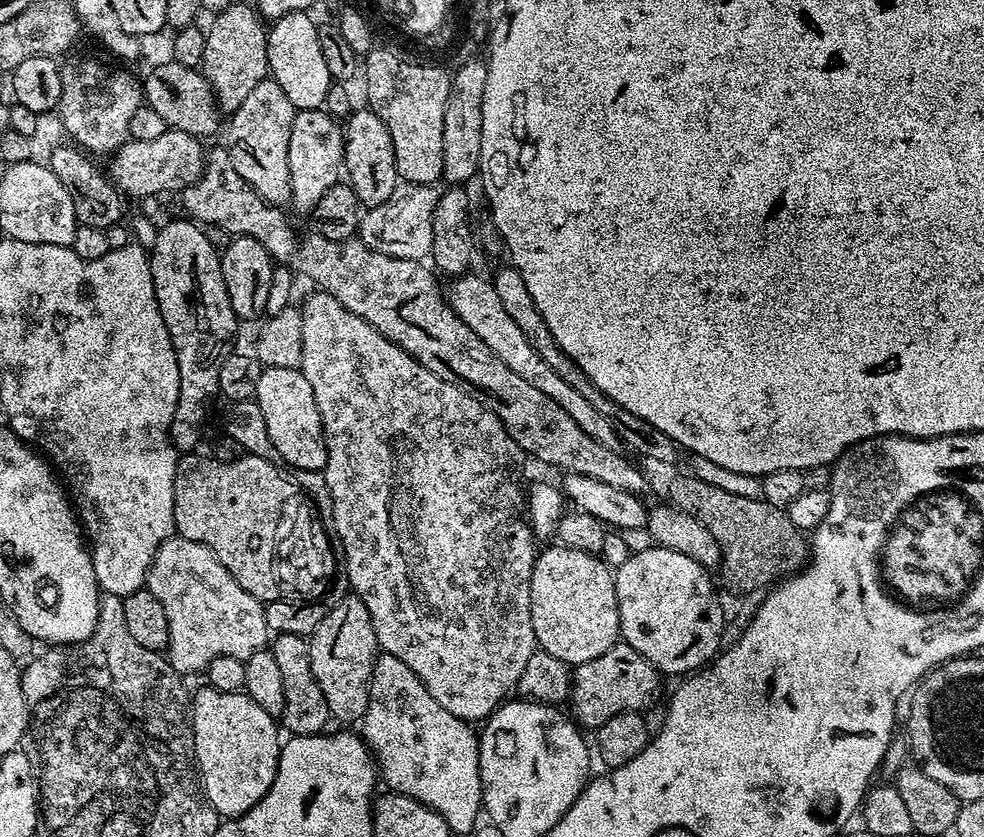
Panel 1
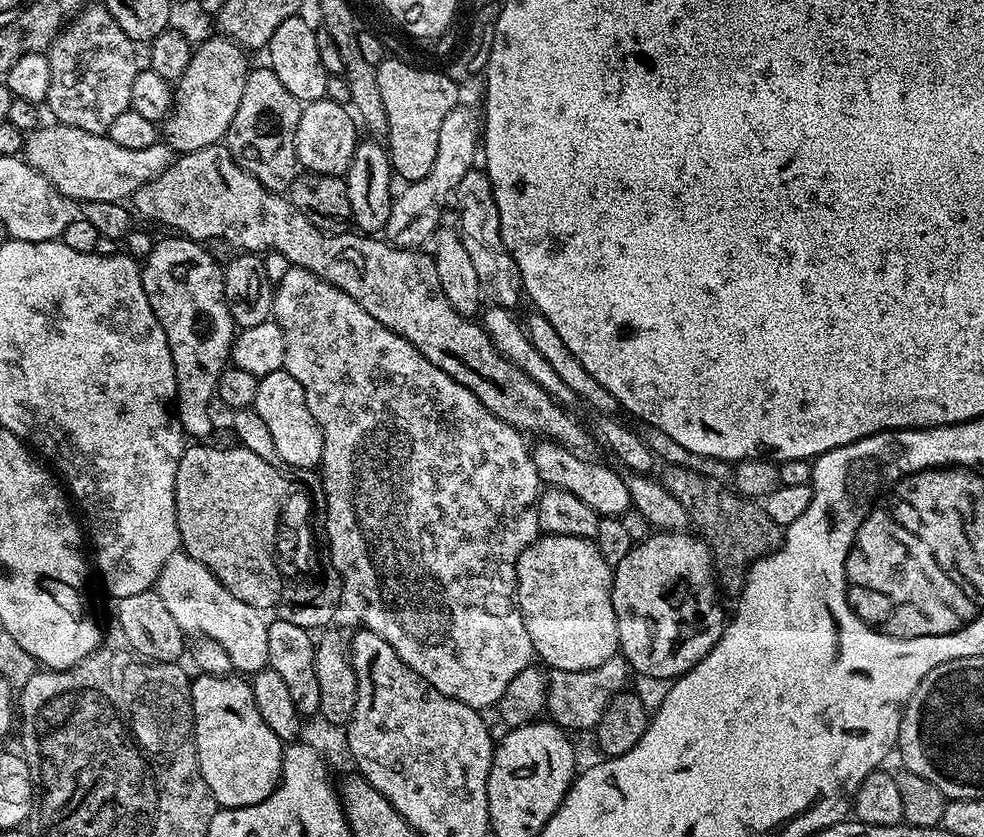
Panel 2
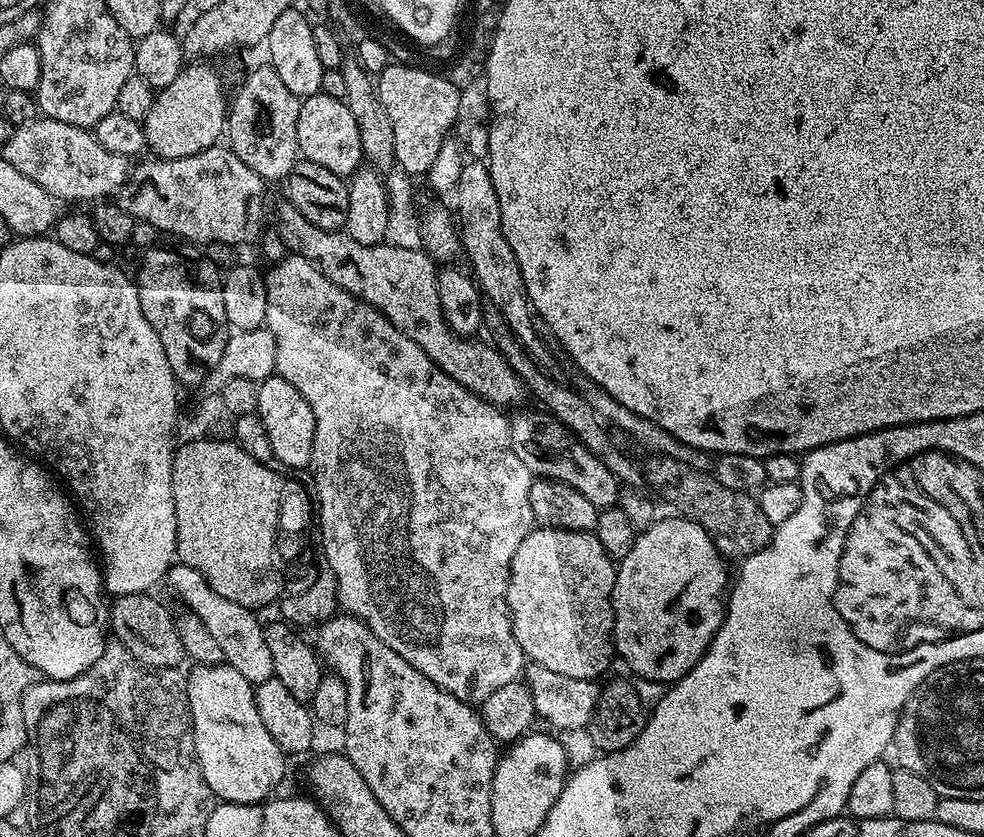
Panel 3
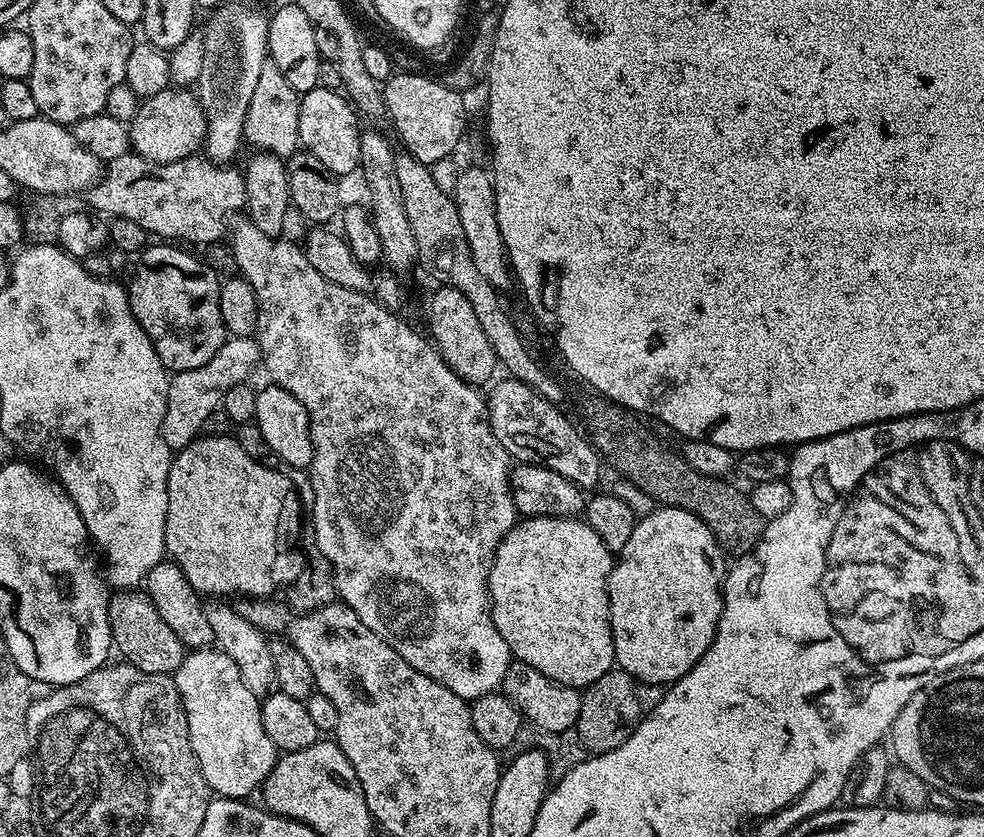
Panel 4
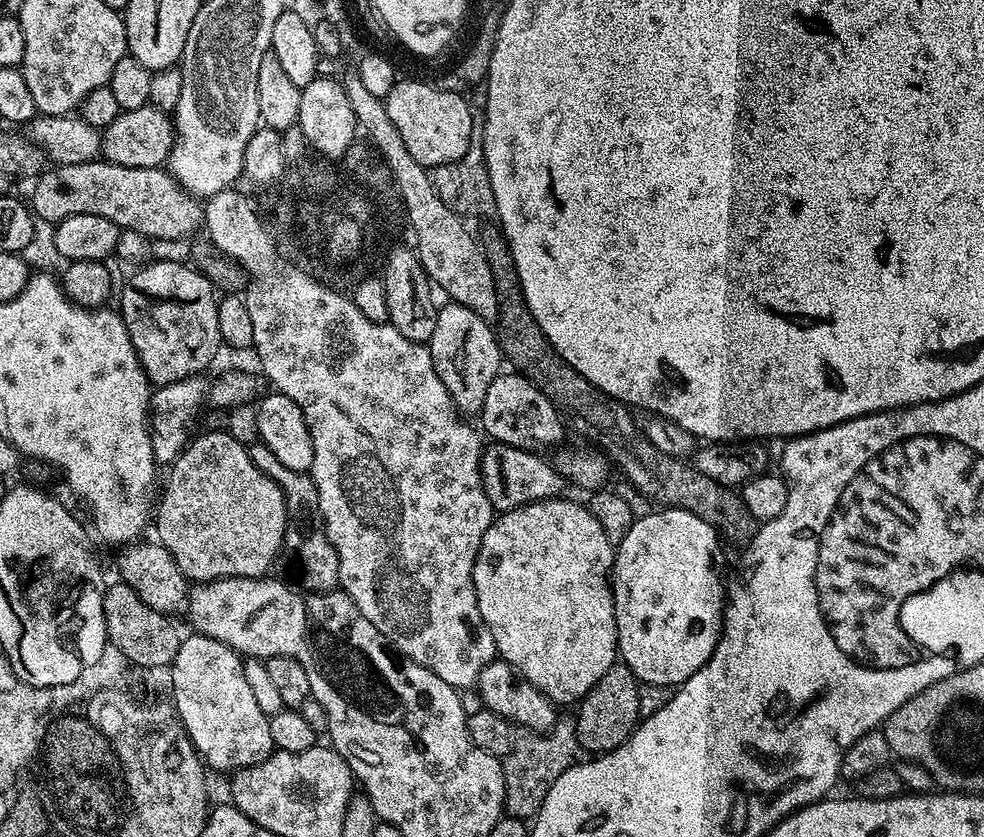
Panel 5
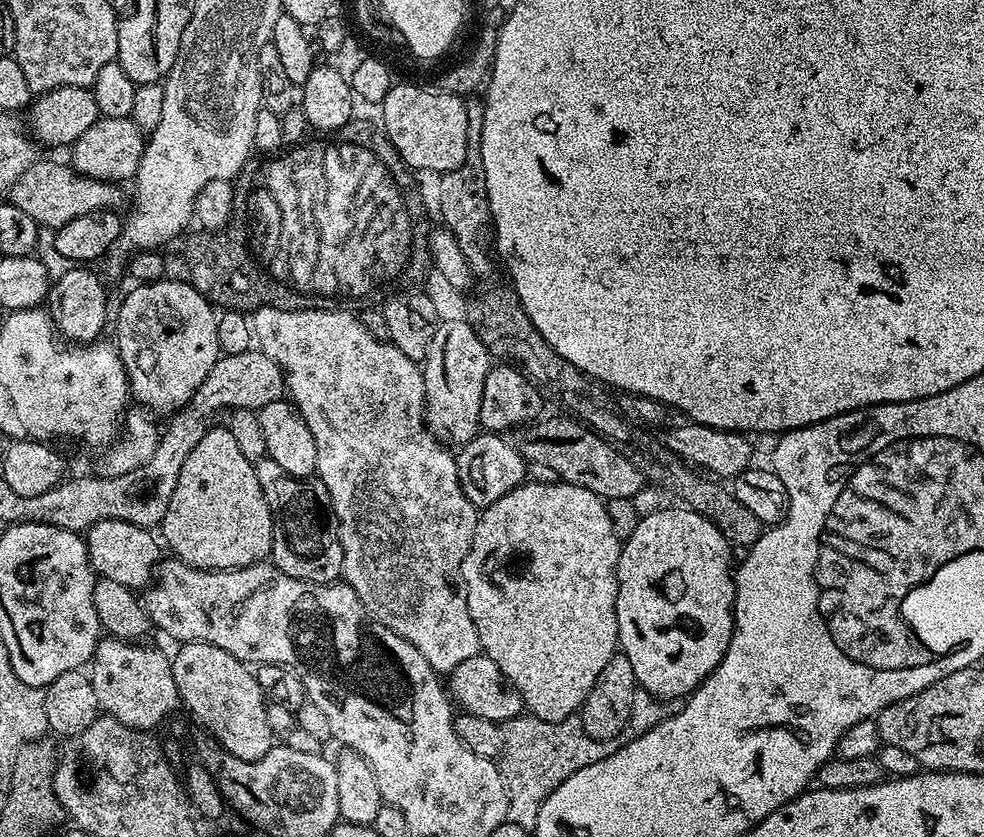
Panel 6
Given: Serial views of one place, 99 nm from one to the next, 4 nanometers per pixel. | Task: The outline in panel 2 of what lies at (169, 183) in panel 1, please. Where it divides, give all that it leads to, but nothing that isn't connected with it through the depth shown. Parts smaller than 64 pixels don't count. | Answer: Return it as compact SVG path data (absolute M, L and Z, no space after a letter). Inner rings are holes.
M48 122L25 135L22 159L34 170L42 173L69 201L124 202L139 188L146 186L146 182L158 178L158 174L166 171L173 164L174 153L163 142L146 146L146 150L128 150L126 146L118 146L118 142L114 142L106 134L87 132L78 130L74 126Z

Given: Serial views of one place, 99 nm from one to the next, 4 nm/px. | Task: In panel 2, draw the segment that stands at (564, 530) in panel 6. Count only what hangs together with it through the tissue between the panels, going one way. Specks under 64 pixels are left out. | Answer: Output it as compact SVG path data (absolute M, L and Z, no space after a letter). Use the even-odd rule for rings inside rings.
M541 535L518 558L516 567L516 606L530 634L533 653L548 663L549 669L594 670L618 655L620 639L616 611L612 605L613 565L602 558L592 540L577 536Z

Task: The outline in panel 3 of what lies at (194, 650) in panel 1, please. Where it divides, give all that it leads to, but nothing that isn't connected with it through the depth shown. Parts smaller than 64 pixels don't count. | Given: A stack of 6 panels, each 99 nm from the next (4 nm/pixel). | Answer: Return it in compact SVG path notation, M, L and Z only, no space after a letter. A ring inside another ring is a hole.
M179 562L173 563L169 568L166 584L188 603L185 604L187 611L198 614L198 618L206 622L206 630L210 630L210 634L214 634L214 642L222 646L225 661L231 664L234 670L238 670L242 678L246 678L254 686L273 679L274 661L270 659L270 650L266 646L264 624L256 621L257 613L253 609L238 606L238 602L222 598L222 594L214 594L214 590L210 590L206 578L202 578L198 570Z

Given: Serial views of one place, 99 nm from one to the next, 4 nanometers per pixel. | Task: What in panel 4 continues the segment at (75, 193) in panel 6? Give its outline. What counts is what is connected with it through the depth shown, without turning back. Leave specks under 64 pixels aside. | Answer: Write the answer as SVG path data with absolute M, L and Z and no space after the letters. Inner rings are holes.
M129 154L107 161L100 179L87 189L86 204L93 213L104 218L130 218L130 222L138 222L138 226L142 226L146 234L152 235L153 232L156 238L163 238L168 242L183 242L185 245L201 244L201 246L215 244L221 239L220 235L223 232L225 235L230 221L237 215L235 212L239 208L241 211L247 205L243 171L239 167L232 167L236 166L221 166L204 158L189 158L169 164L159 164Z

